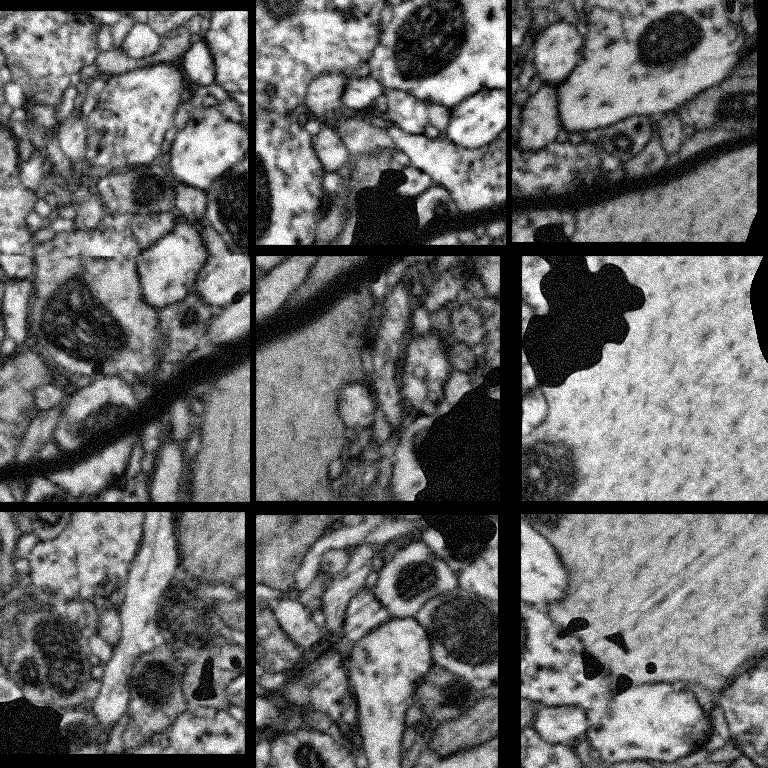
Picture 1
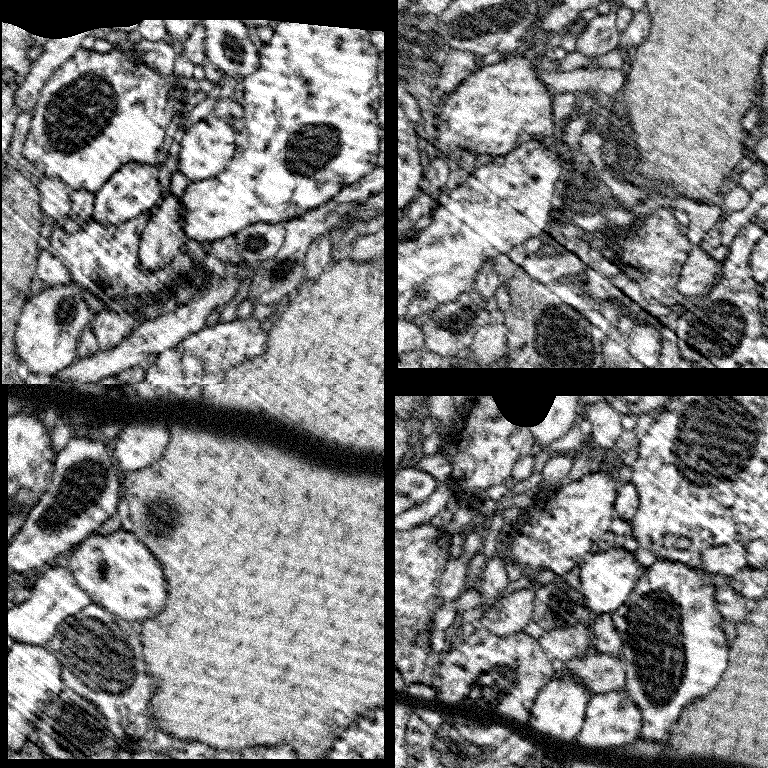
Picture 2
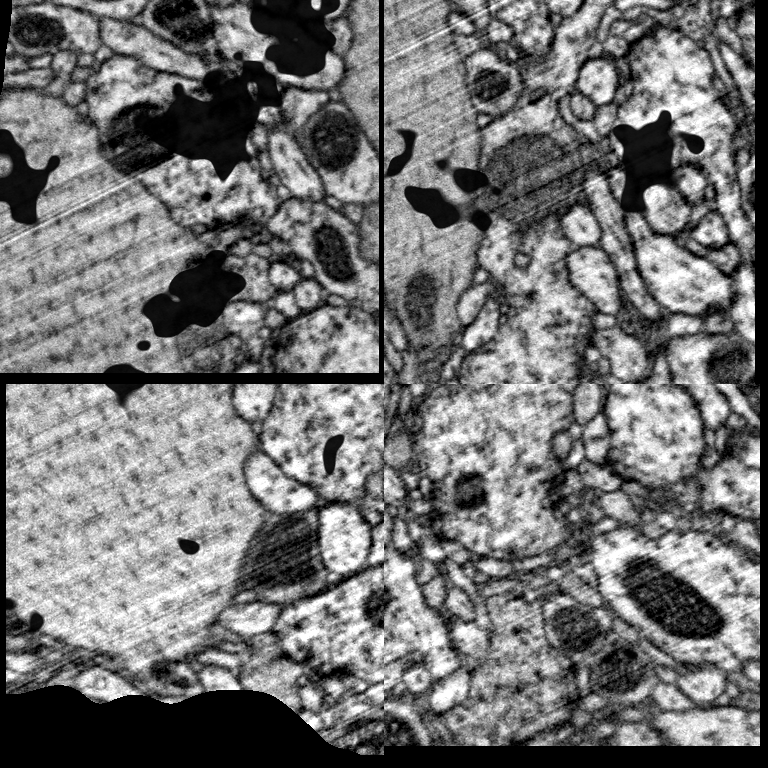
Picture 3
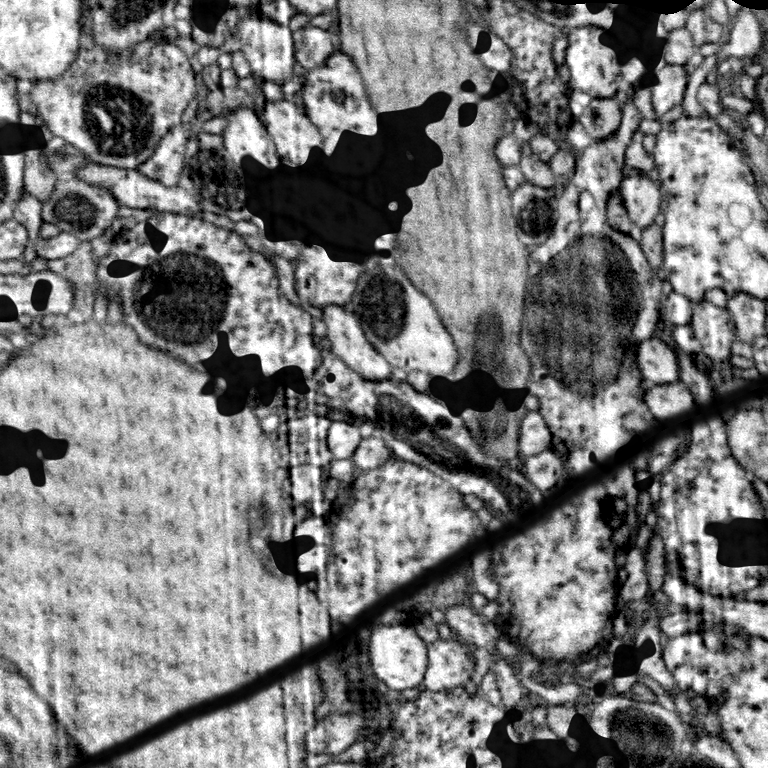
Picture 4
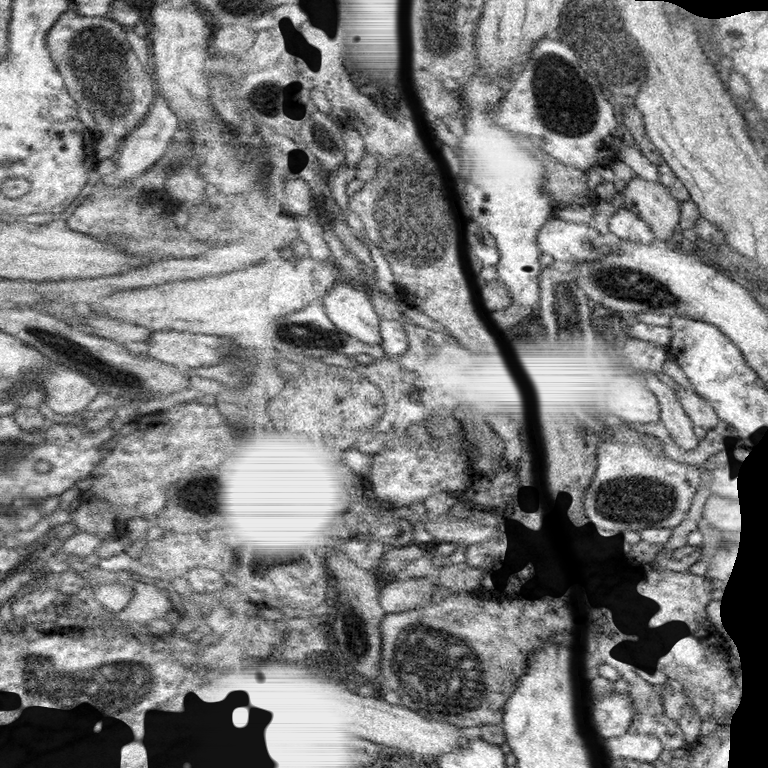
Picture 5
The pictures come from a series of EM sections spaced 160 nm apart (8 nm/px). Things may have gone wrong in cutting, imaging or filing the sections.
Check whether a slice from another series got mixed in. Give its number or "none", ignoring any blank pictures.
5

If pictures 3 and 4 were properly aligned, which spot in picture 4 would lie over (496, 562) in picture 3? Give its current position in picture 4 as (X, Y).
(561, 673)

